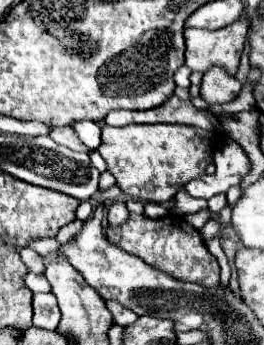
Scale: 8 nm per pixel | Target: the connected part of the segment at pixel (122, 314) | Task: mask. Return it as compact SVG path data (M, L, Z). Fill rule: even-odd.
M106 301L107 308L112 310L112 316L114 316L114 324L118 324L118 326L128 326L128 324L132 324L134 320L138 320L138 316L132 312L132 310L128 310L128 308L124 308L124 306L120 306L120 304L116 301Z

